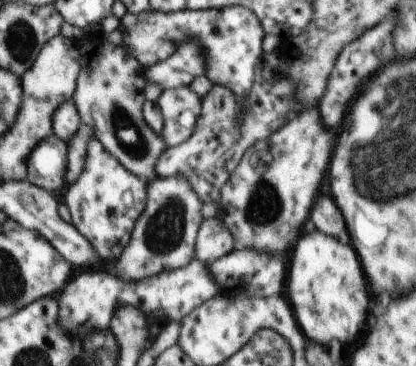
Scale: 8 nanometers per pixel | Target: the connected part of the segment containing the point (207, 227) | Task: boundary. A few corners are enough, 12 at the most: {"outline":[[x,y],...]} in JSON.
{"outline":[[220,217],[204,218],[193,259],[208,264],[233,250]]}

